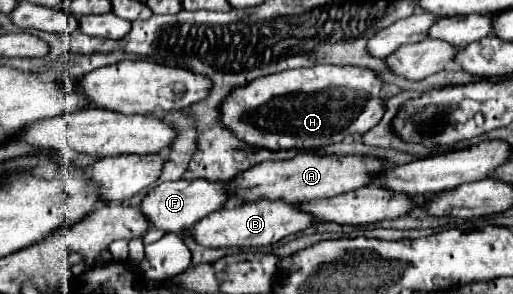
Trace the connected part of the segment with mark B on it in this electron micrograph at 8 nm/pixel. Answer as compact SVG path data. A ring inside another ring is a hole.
M258 200L244 206L230 206L222 208L218 212L212 212L204 220L200 220L196 226L188 230L190 238L198 242L200 246L208 248L260 248L276 244L278 240L298 234L306 230L312 224L312 216L306 212L296 210L296 206L286 204L282 200Z

